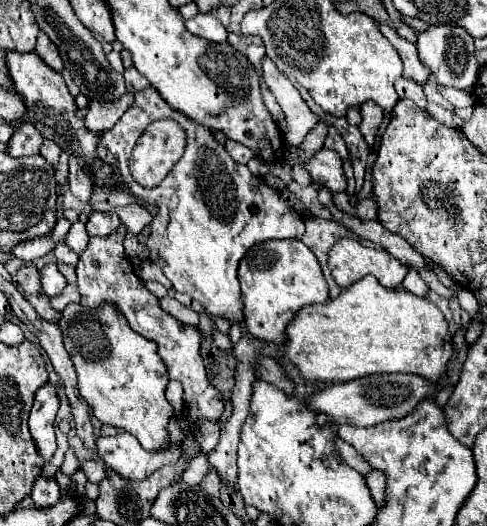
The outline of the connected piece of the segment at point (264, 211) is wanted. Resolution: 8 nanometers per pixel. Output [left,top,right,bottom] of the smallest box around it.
[98,88,306,322]

